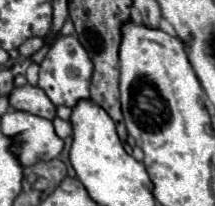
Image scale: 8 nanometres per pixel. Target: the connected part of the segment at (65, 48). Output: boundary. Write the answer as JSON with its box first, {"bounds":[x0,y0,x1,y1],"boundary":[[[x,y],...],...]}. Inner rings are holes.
{"bounds":[39,36,93,106],"boundary":[[[59,36],[55,44],[49,48],[45,60],[41,62],[39,70],[39,88],[47,94],[47,98],[55,106],[75,106],[79,98],[89,98],[89,84],[91,84],[91,72],[93,64],[89,60],[89,54],[85,54],[85,48],[75,36]]]}

